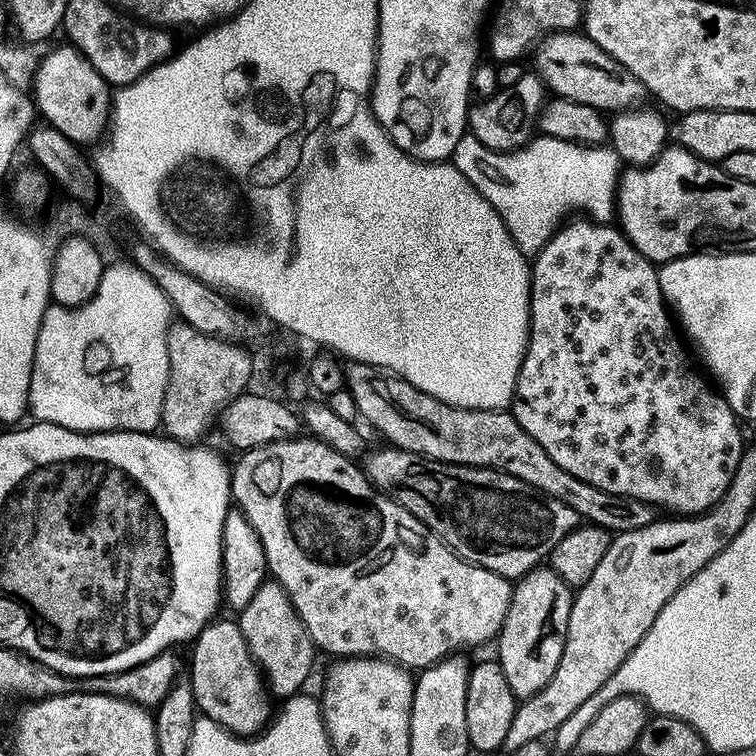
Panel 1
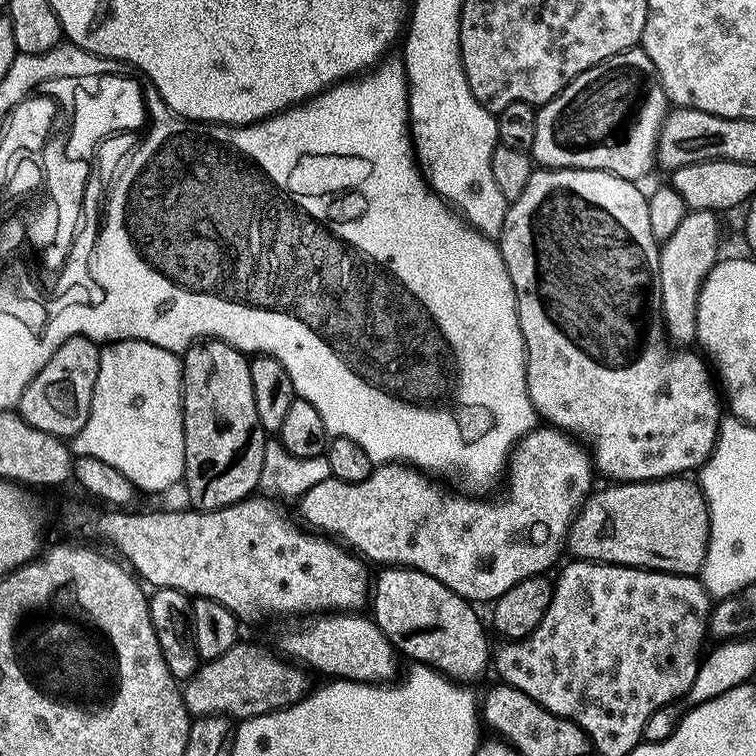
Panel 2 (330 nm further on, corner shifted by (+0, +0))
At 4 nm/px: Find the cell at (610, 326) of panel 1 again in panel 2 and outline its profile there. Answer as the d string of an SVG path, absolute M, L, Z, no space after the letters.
M540 168L539 170L533 171L530 182L526 182L526 190L522 190L522 194L518 194L518 198L507 205L504 214L504 228L501 230L498 237L498 247L502 254L502 258L506 262L506 270L510 274L510 282L514 286L514 294L516 295L516 313L518 314L518 322L520 323L522 338L524 339L524 360L528 363L526 366L526 390L528 391L528 397L534 406L536 415L545 425L558 428L561 432L567 432L573 437L586 442L587 447L590 449L590 455L595 471L599 473L599 475L601 472L602 475L609 476L609 481L612 482L667 480L673 476L691 473L688 472L691 468L693 468L693 470L703 468L704 463L707 462L708 457L711 456L712 451L716 448L716 438L720 434L720 421L722 419L722 413L720 413L720 404L722 408L722 396L718 391L717 381L714 379L713 373L710 371L705 357L703 355L700 355L701 357L695 356L694 353L688 352L692 350L676 350L680 352L668 352L669 341L666 339L666 333L664 331L664 317L660 306L660 271L658 270L658 262L660 261L661 245L656 241L654 234L650 230L648 197L643 191L640 193L636 188L639 187L637 187L633 181L624 180L620 176L615 176L609 172L603 172L602 170L586 170L585 168Z

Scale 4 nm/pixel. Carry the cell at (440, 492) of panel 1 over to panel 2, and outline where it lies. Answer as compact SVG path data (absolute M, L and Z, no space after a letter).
M683 475L673 476L667 480L638 480L635 482L616 482L611 486L612 488L604 488L599 492L599 490L593 491L591 495L585 499L584 503L580 505L579 512L576 513L572 524L568 527L568 535L566 537L566 548L567 551L572 551L571 554L575 559L578 560L594 560L601 564L625 564L627 568L650 568L658 572L669 572L670 574L678 574L679 576L696 576L697 573L703 569L704 559L706 558L706 554L708 553L708 539L710 538L710 514L708 513L708 499L704 497L704 490L700 487L699 483L695 479L688 480L692 478L685 478Z

